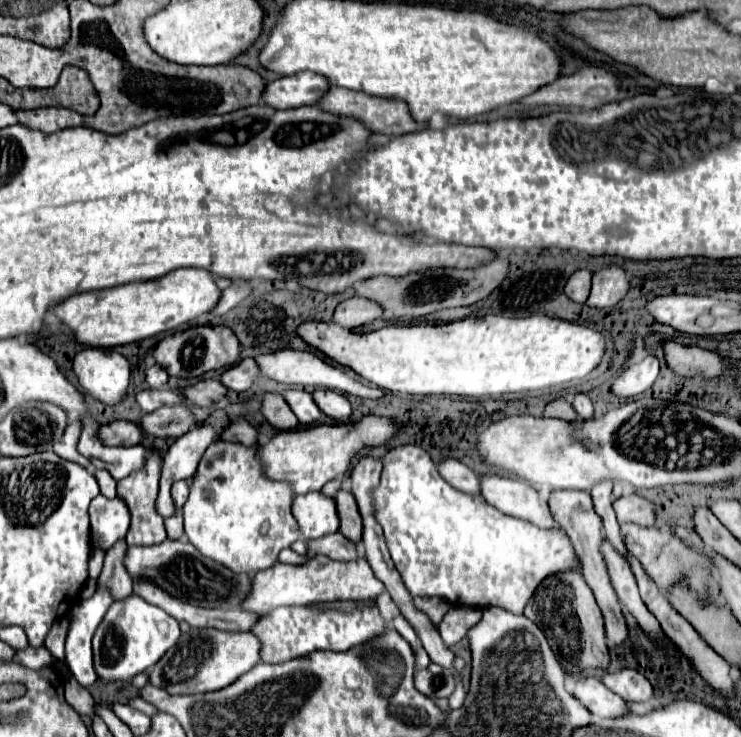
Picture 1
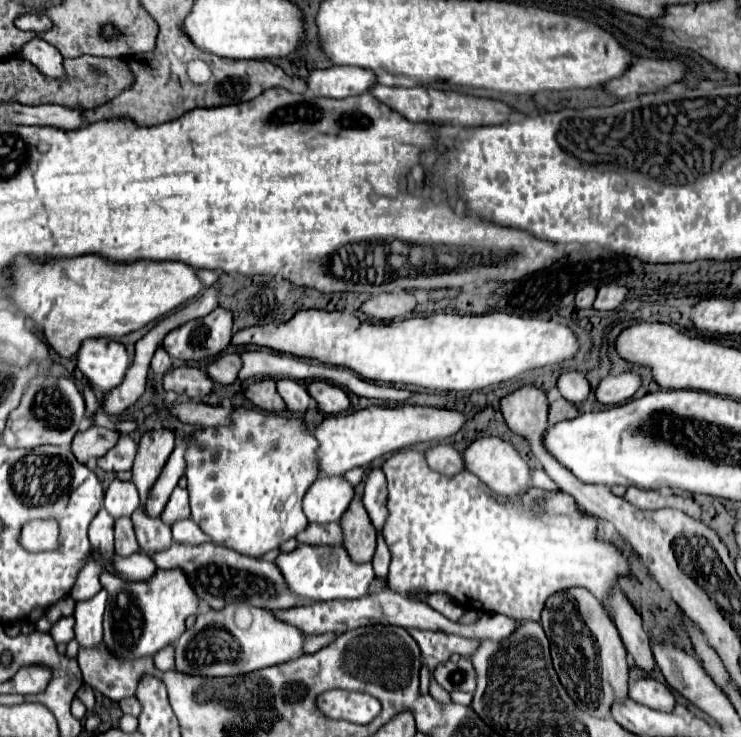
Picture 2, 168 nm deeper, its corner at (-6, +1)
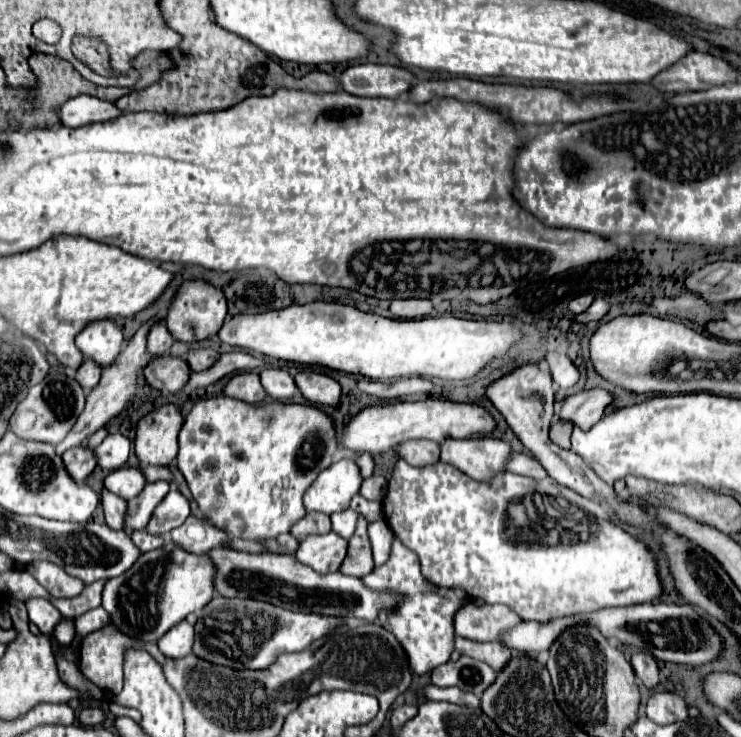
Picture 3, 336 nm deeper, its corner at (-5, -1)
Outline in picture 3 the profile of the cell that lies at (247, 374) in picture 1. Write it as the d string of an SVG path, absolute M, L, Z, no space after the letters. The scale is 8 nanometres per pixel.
M200 348L200 350L190 350L188 354L188 366L194 370L194 372L202 372L202 370L208 370L212 368L216 362L218 362L220 354L212 348Z

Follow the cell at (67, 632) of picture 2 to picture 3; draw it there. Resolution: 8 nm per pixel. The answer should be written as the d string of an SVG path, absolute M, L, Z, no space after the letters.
M30 598L28 614L30 614L30 622L34 622L40 628L40 632L46 636L50 636L56 624L62 620L62 614L46 598Z

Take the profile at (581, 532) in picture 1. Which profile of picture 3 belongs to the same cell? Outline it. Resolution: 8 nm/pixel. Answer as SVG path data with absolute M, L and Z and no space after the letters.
M634 652L632 658L630 658L630 664L632 664L638 680L644 686L654 688L660 682L660 670L658 670L656 660L654 660L652 654L648 654L648 652Z

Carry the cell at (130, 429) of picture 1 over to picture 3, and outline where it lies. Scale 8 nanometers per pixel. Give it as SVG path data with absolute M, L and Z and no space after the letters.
M76 446L76 448L70 448L62 454L62 460L66 462L66 470L70 470L70 476L76 480L76 482L84 482L84 478L96 468L98 460L96 460L96 454L92 448L88 446Z

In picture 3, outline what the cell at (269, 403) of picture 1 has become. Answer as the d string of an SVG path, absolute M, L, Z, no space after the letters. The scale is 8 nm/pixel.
M246 372L246 374L238 374L234 376L226 388L224 388L224 394L230 396L230 398L236 398L236 400L244 400L244 402L250 402L250 404L260 404L268 398L266 390L262 388L260 384L260 376L254 372Z

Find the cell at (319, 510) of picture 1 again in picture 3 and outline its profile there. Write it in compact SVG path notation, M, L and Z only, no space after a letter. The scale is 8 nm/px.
M342 458L330 464L314 480L314 484L304 494L306 512L334 514L350 506L354 494L358 494L362 484L360 470L352 458Z

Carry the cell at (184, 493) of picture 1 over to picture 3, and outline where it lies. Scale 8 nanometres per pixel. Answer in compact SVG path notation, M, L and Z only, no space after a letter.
M172 488L166 494L164 502L154 510L146 530L150 530L150 534L166 534L172 528L180 526L190 516L190 512L190 500L180 490Z

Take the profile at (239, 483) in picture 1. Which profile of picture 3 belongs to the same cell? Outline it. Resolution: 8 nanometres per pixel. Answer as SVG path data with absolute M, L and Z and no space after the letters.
M224 394L200 400L186 416L178 438L178 470L184 474L198 510L210 524L226 532L230 538L252 542L266 542L278 538L280 534L288 534L290 528L306 516L302 496L318 474L332 464L332 452L338 450L332 420L314 406L282 402L254 406Z

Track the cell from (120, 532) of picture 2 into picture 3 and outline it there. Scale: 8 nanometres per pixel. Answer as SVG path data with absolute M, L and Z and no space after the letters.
M108 490L102 492L102 508L104 508L104 516L106 516L106 524L112 530L124 530L124 518L126 518L126 502L122 502L122 498L110 494Z

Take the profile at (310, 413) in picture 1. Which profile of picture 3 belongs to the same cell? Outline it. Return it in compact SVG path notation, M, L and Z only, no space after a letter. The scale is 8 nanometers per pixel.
M268 368L260 372L260 378L262 378L262 386L268 392L268 396L278 402L290 402L298 390L294 378L286 370Z

